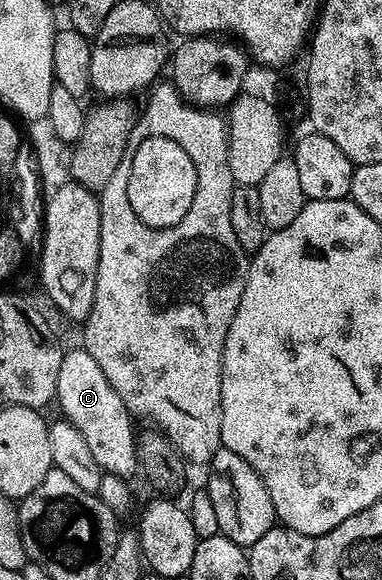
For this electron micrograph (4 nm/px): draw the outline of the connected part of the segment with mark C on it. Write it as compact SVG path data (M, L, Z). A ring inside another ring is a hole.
M82 348L68 349L61 360L61 372L57 376L55 389L57 406L63 409L62 417L85 436L85 444L93 451L97 464L109 474L126 480L136 476L139 467L138 452L136 450L137 429L131 413L125 408L121 396L105 380L105 372L101 372L97 360L89 356L89 352Z

